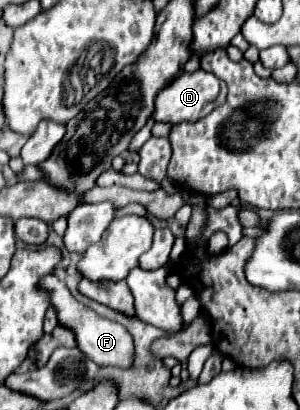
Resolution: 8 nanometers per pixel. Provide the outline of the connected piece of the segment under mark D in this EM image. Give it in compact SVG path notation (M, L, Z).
M198 68L192 74L182 72L172 84L160 90L160 94L156 96L156 110L152 116L156 122L172 122L172 124L196 122L220 106L220 102L216 102L218 94L220 94L220 80L212 76L212 72L204 72L202 68Z

